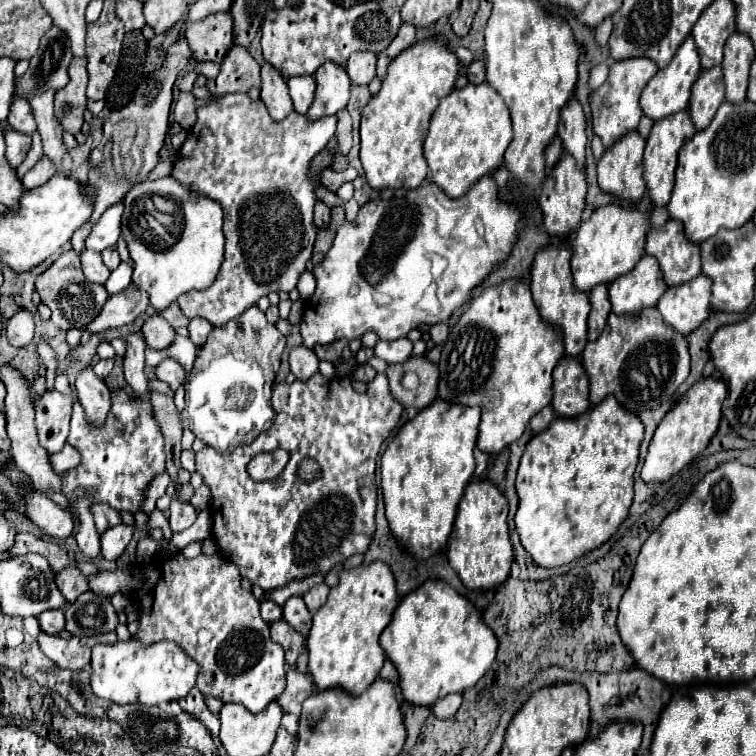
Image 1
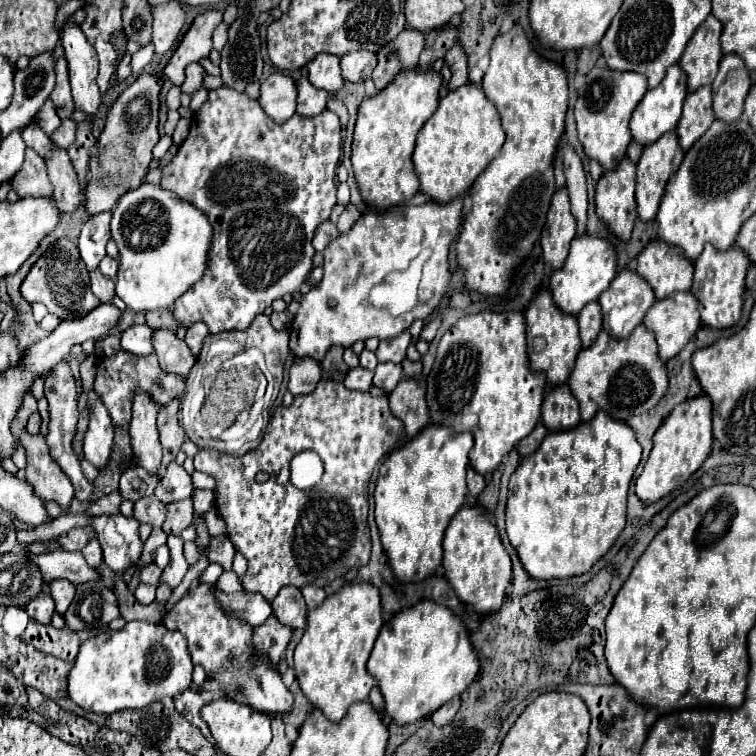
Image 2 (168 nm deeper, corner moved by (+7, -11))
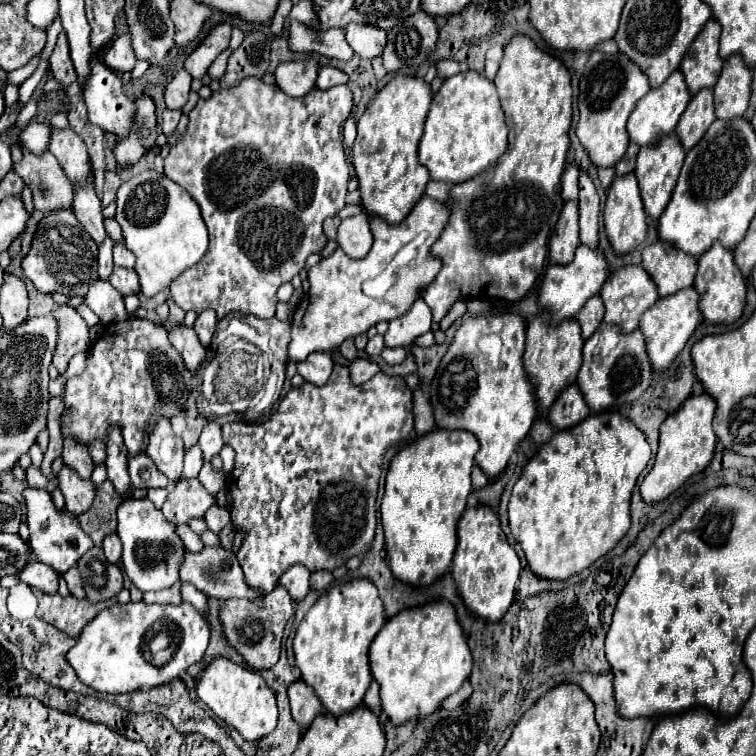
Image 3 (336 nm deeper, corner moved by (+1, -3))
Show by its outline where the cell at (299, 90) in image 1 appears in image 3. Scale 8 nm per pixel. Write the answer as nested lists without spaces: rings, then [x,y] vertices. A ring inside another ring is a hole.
[[[321,68],[315,86],[319,90],[327,90],[327,88],[333,88],[333,86],[339,86],[339,84],[347,84],[347,80],[349,80],[347,74],[343,74],[337,68]]]

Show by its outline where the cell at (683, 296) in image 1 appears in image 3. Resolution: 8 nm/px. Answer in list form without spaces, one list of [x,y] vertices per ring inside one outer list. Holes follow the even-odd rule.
[[[683,288],[671,296],[659,298],[643,316],[639,322],[641,332],[645,334],[647,340],[647,354],[651,358],[653,370],[661,372],[667,370],[667,366],[675,360],[675,356],[683,350],[685,342],[689,336],[695,332],[695,328],[701,322],[701,312],[699,312],[699,294],[695,288]]]

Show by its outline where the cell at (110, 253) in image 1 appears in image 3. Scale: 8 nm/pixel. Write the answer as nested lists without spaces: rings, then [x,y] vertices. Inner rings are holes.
[[[115,244],[115,246],[113,246],[113,262],[115,262],[115,266],[133,268],[133,264],[135,264],[135,256],[133,256],[123,244]]]

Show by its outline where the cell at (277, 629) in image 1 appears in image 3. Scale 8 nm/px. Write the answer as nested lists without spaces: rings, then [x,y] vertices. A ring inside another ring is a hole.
[[[277,586],[273,592],[265,594],[261,600],[229,600],[221,608],[221,622],[227,636],[227,642],[243,656],[251,670],[267,670],[273,668],[279,660],[283,630],[293,618],[295,608],[291,596],[283,586]]]

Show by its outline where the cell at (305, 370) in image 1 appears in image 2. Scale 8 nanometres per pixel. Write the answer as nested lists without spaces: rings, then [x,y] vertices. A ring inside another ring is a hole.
[[[303,358],[295,360],[291,370],[289,370],[289,390],[295,396],[305,396],[311,394],[321,378],[321,366],[313,358]]]

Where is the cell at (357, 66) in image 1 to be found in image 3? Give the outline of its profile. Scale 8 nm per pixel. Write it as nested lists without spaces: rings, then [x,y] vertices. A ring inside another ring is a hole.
[[[349,24],[345,28],[345,34],[353,52],[363,60],[373,60],[375,56],[381,56],[387,44],[387,38],[385,38],[387,34],[369,24]]]

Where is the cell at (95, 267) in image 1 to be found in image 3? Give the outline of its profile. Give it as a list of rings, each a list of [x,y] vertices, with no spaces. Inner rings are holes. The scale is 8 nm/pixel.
[[[113,268],[111,276],[109,276],[109,284],[119,290],[123,296],[129,296],[129,294],[139,294],[139,276],[133,272],[133,270],[127,270],[127,268]]]

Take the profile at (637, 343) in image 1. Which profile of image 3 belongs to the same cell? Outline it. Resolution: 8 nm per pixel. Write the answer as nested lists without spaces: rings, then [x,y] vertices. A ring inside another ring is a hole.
[[[639,328],[633,330],[631,334],[621,332],[617,348],[607,358],[603,358],[599,364],[593,364],[591,352],[593,352],[593,338],[589,338],[585,342],[583,366],[577,374],[577,386],[583,392],[583,398],[587,400],[587,406],[593,412],[603,412],[609,408],[631,404],[631,402],[639,400],[653,386],[653,366],[651,366],[649,354],[647,354],[645,336],[641,334]]]

